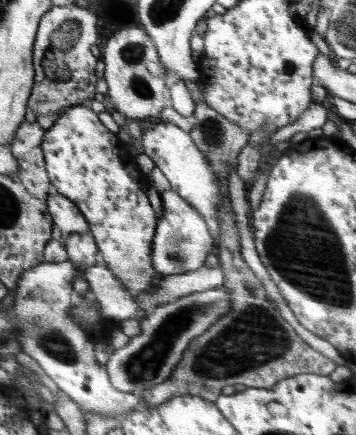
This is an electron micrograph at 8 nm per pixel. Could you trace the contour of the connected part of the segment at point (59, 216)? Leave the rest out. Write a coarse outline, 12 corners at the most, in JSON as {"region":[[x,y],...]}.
{"region":[[54,191],[49,208],[65,236],[92,232],[72,199]]}

